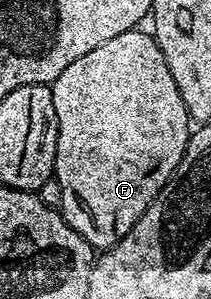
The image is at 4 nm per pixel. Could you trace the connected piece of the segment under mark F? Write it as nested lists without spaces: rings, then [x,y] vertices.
[[[134,28],[127,32],[119,32],[119,36],[111,36],[111,40],[99,44],[99,48],[91,48],[91,52],[87,52],[87,56],[79,56],[79,60],[75,60],[75,64],[63,68],[63,72],[59,72],[57,79],[51,83],[55,116],[57,117],[57,159],[53,169],[61,189],[59,209],[66,224],[75,228],[75,232],[79,232],[79,236],[83,236],[83,240],[87,240],[97,252],[110,250],[116,242],[123,240],[123,236],[127,236],[127,232],[131,232],[135,220],[139,220],[139,216],[143,216],[143,212],[153,203],[155,196],[163,188],[163,184],[167,184],[167,180],[175,172],[191,133],[191,119],[183,104],[183,96],[179,96],[179,88],[175,88],[175,79],[171,76],[171,68],[167,68],[167,60],[163,60],[163,52],[159,48],[157,39],[153,37],[152,33],[145,31],[144,34],[143,31],[144,29]]]

